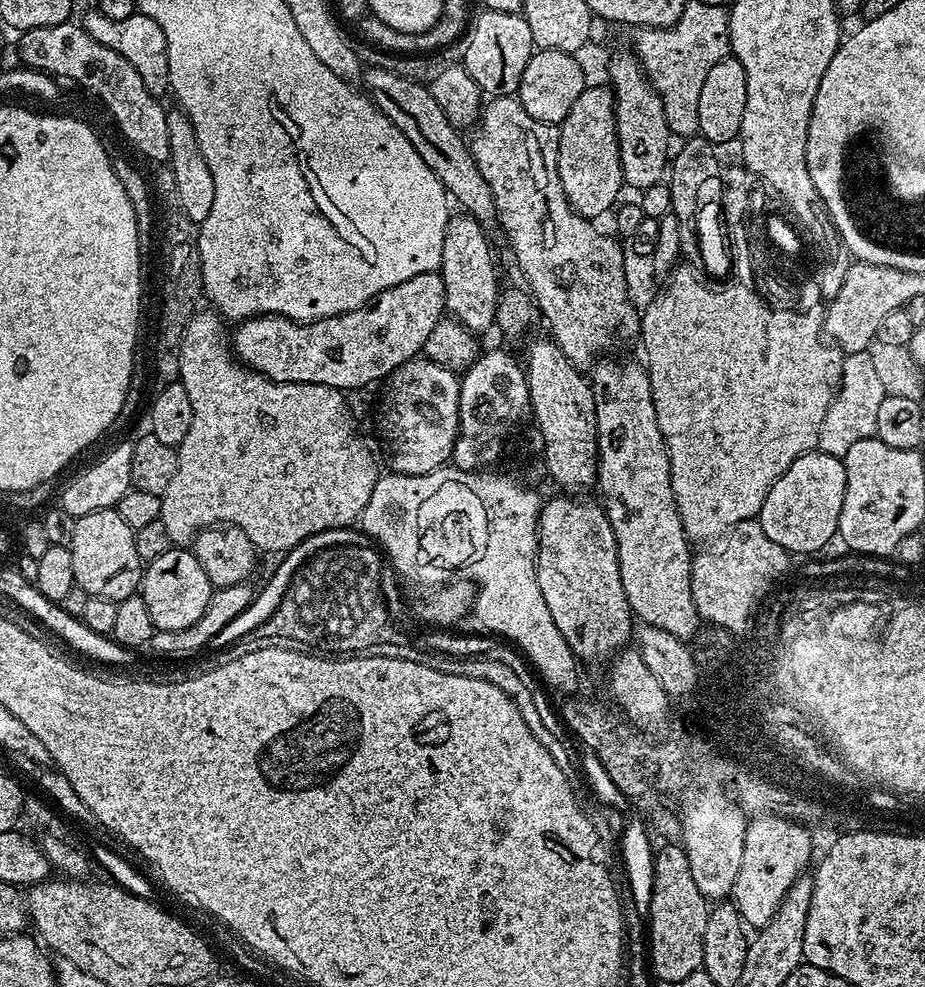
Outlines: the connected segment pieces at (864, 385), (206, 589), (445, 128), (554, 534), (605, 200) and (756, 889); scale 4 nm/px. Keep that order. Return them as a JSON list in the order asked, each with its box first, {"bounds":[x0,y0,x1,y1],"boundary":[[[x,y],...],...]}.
[{"bounds":[819,351,886,458],"boundary":[[[867,351],[847,353],[840,371],[837,390],[831,406],[827,408],[826,419],[819,432],[819,451],[843,458],[854,443],[875,437],[879,407],[886,396],[870,354]]]},{"bounds":[142,546,213,630],"boundary":[[[170,546],[158,558],[147,561],[142,572],[142,595],[157,630],[186,630],[186,626],[194,626],[206,614],[213,591],[196,553],[184,546]]]},{"bounds":[362,66,496,225],"boundary":[[[371,66],[363,69],[362,84],[368,87],[366,92],[372,103],[386,114],[386,118],[390,118],[390,122],[394,122],[394,126],[398,126],[398,130],[402,130],[402,134],[406,134],[406,138],[410,138],[410,146],[414,146],[422,162],[434,170],[449,197],[455,203],[457,200],[464,207],[461,209],[478,223],[491,225],[490,222],[496,220],[494,194],[490,194],[490,186],[486,186],[486,180],[474,162],[469,141],[465,137],[463,140],[461,129],[442,114],[442,106],[438,106],[431,87]]]},{"bounds":[536,494,634,661],"boundary":[[[576,494],[559,495],[549,500],[547,497],[540,510],[540,525],[536,535],[538,590],[542,590],[542,598],[546,598],[546,607],[550,609],[550,618],[554,618],[554,626],[558,626],[558,631],[562,633],[562,638],[566,638],[574,655],[581,661],[607,661],[615,657],[634,636],[634,617],[626,590],[622,590],[614,530],[608,521],[608,513],[595,499],[584,500],[588,498]]]},{"bounds":[558,87,625,218],"boundary":[[[585,87],[558,127],[558,178],[569,206],[589,218],[611,213],[621,199],[620,188],[625,187],[616,133],[616,97],[611,87]]]},{"bounds":[730,815,814,929],"boundary":[[[753,815],[748,820],[742,846],[742,870],[738,870],[730,900],[749,929],[762,929],[774,918],[790,886],[794,886],[799,876],[805,875],[807,868],[804,867],[813,863],[812,856],[814,860],[811,832],[805,825],[776,815]]]}]

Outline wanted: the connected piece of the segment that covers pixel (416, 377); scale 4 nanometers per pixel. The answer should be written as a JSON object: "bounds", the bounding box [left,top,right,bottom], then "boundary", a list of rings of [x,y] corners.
{"bounds":[380,356,460,476],"boundary":[[[424,356],[407,360],[402,366],[391,373],[384,382],[384,392],[382,394],[382,402],[380,404],[380,430],[384,433],[384,442],[386,444],[386,452],[388,454],[389,468],[395,475],[400,476],[417,476],[418,474],[432,473],[434,469],[443,467],[452,456],[454,442],[457,440],[457,434],[460,432],[460,423],[458,422],[458,398],[460,397],[460,379],[459,375],[450,368],[434,363],[432,360]]]}

